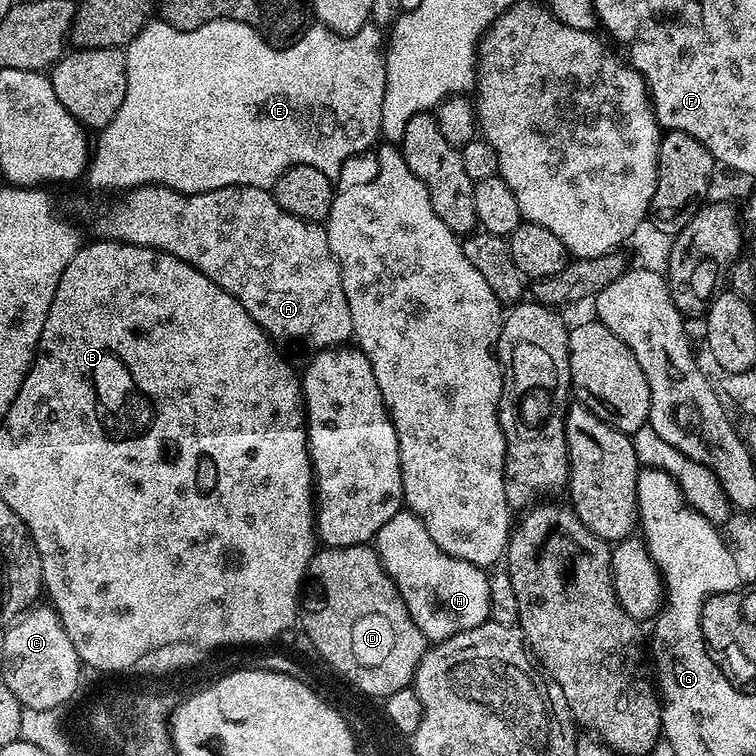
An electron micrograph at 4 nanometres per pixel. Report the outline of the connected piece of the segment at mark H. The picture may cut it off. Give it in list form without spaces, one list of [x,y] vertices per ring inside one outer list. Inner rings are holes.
[[[401,510],[394,514],[394,518],[378,530],[374,547],[425,641],[445,640],[454,634],[462,634],[462,630],[474,630],[474,626],[489,623],[489,573],[477,564],[443,552],[438,542],[430,538],[430,530],[426,530],[411,511]]]

